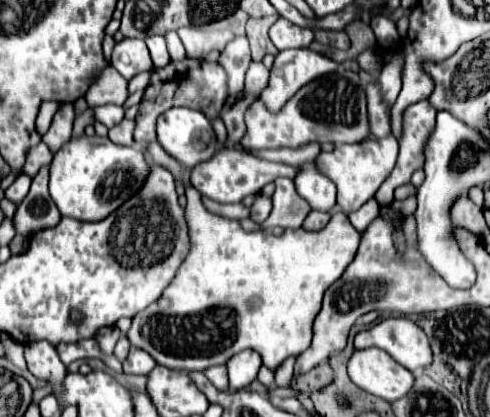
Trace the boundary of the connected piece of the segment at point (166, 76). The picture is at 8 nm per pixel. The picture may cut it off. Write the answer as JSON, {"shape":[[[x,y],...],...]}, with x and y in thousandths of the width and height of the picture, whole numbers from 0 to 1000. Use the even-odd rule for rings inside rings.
{"shape":[[[373,141],[365,151],[357,151],[357,146],[345,151],[337,165],[312,165],[308,194],[288,237],[288,261],[284,261],[280,305],[276,305],[276,333],[288,348],[316,338],[320,276],[337,271],[345,257],[378,252],[378,257],[418,271],[431,285],[431,281],[447,281],[459,237],[463,237],[463,175],[447,151],[422,151],[422,146],[406,146],[406,141]]]}

